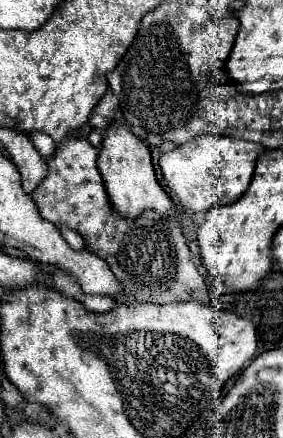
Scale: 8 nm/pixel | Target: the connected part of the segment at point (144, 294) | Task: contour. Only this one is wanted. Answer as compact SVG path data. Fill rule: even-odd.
M68 139L56 149L56 153L46 161L48 163L46 179L32 193L32 199L36 201L40 215L54 225L68 225L70 229L74 229L86 241L84 249L98 255L110 265L112 273L122 283L122 293L114 297L118 303L130 305L136 301L136 303L162 305L162 303L198 301L208 305L210 303L208 287L204 283L204 277L198 271L198 265L194 263L192 251L182 233L182 223L178 219L160 215L156 211L144 211L142 215L136 217L136 221L116 213L106 195L102 175L96 167L96 157L98 157L98 149L92 147L88 139Z

